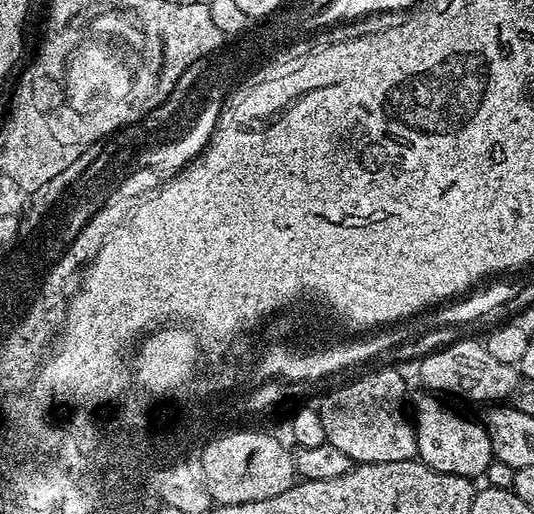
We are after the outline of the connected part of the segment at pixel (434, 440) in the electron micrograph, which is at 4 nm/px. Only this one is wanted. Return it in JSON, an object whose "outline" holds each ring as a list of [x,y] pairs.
{"outline":[[[425,394],[417,404],[416,459],[431,470],[443,474],[455,474],[470,478],[484,477],[485,470],[493,458],[491,438],[485,433],[484,423],[468,420],[457,408],[452,408],[448,399],[437,394]]]}

